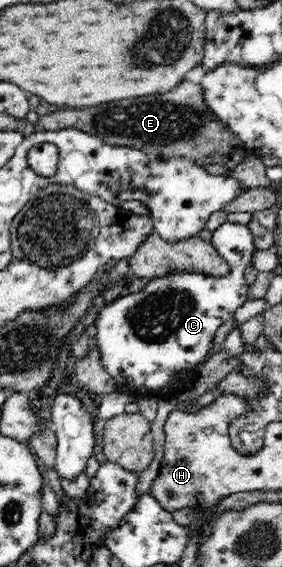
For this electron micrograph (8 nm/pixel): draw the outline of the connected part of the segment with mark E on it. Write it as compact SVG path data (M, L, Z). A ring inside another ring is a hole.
M187 80L180 81L163 94L80 109L55 109L53 113L42 116L35 125L38 132L78 129L104 141L108 146L140 149L152 161L188 159L202 167L224 165L226 169L223 175L231 175L236 166L246 161L248 155L255 154L244 146L232 128L216 118L205 102L204 88Z

